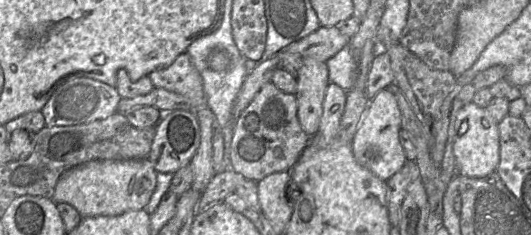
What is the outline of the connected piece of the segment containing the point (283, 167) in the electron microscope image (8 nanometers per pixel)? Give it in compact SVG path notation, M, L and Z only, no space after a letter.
M268 82L234 123L229 167L255 182L274 172L290 171L310 140L297 116L297 99Z

